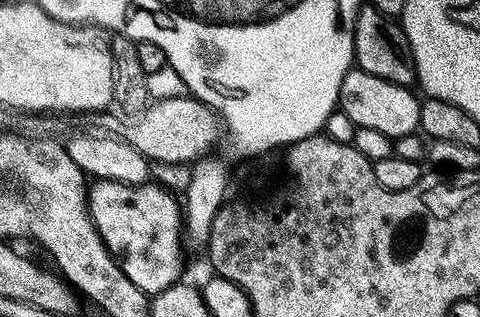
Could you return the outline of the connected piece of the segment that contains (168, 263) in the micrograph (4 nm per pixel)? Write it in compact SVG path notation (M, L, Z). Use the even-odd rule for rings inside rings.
M96 179L87 193L87 210L124 274L148 297L180 283L185 249L185 212L174 191L159 182L123 184Z

